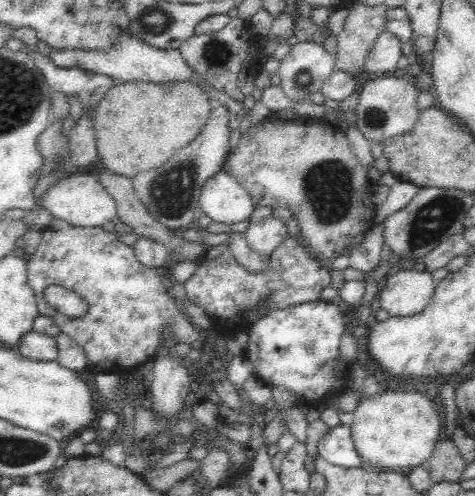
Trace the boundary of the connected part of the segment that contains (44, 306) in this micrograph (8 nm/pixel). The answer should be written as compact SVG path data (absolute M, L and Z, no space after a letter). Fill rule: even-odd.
M53 219L53 222L41 231L41 242L27 260L27 274L29 286L32 286L36 296L39 312L53 319L61 333L70 336L87 355L88 369L93 373L124 374L135 366L149 364L155 350L161 346L161 334L168 328L176 342L200 345L205 332L196 326L177 305L177 299L171 297L161 285L161 278L157 267L146 267L135 257L133 249L117 239L115 232L105 232L97 227L75 227L67 222ZM49 284L58 284L77 292L88 302L87 315L79 319L69 319L61 312L50 307L43 299L43 290Z

